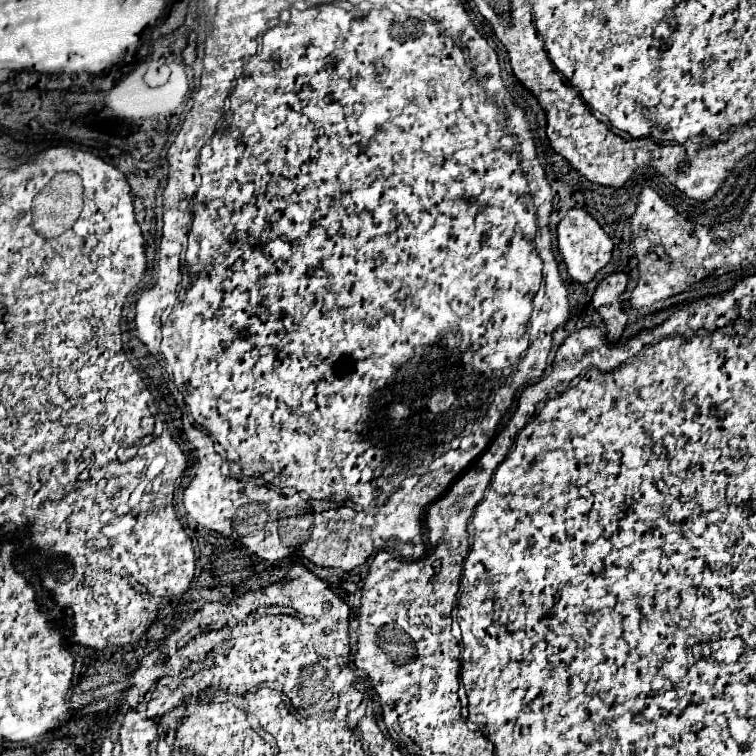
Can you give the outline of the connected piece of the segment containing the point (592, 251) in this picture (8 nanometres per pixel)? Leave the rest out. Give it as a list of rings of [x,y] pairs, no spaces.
[[[571,208],[565,214],[565,218],[557,224],[557,246],[559,246],[559,252],[563,256],[569,276],[577,282],[589,282],[595,276],[595,272],[599,272],[609,262],[611,250],[613,250],[613,242],[597,224],[597,220],[593,220],[581,208]]]

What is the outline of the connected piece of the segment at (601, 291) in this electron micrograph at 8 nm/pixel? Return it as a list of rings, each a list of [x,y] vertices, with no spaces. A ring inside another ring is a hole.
[[[613,272],[609,276],[605,276],[599,286],[593,292],[591,304],[593,306],[611,306],[611,304],[621,304],[623,300],[623,292],[627,286],[627,274],[623,272]]]

